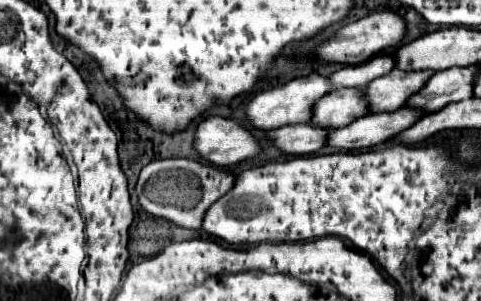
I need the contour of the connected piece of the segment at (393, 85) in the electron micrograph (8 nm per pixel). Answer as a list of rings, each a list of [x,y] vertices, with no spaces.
[[[393,69],[385,77],[379,77],[371,81],[371,85],[365,87],[365,97],[371,103],[373,113],[381,111],[395,111],[403,107],[409,97],[419,93],[419,89],[425,87],[427,79],[431,79],[435,71],[401,71]]]

